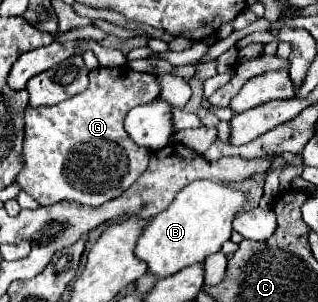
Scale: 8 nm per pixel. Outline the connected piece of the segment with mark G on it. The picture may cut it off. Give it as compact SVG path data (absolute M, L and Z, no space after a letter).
M129 66L119 68L97 68L89 74L89 86L83 94L71 96L53 106L41 106L25 110L25 150L23 170L19 172L17 184L29 192L41 206L49 206L61 200L73 200L87 206L99 206L111 198L117 198L127 190L149 166L151 150L135 146L123 128L125 116L131 108L151 102L159 96L157 76L141 74Z

